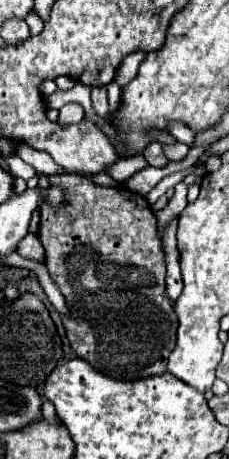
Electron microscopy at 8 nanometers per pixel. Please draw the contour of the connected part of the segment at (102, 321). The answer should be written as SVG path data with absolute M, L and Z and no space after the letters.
M74 174L62 176L70 178L70 184L60 184L58 188L66 188L70 196L66 196L66 204L62 204L62 208L50 208L50 204L42 204L38 238L46 250L48 272L62 290L72 312L68 318L64 318L72 350L102 374L118 380L164 374L166 360L176 344L178 316L174 312L174 302L166 294L164 250L150 204L144 196L126 188L98 186L84 176Z

